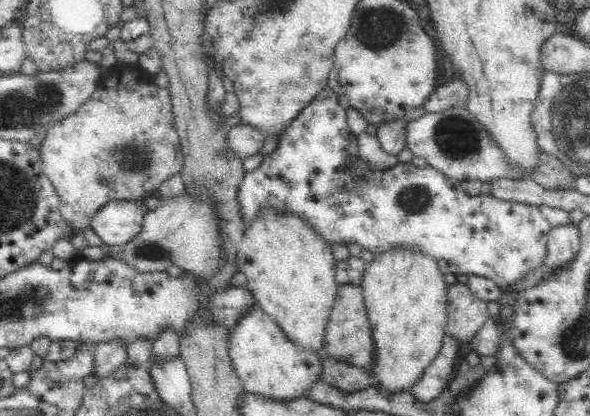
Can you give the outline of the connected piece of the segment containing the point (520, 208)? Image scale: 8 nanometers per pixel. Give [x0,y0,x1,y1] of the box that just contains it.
[237,88,552,288]

